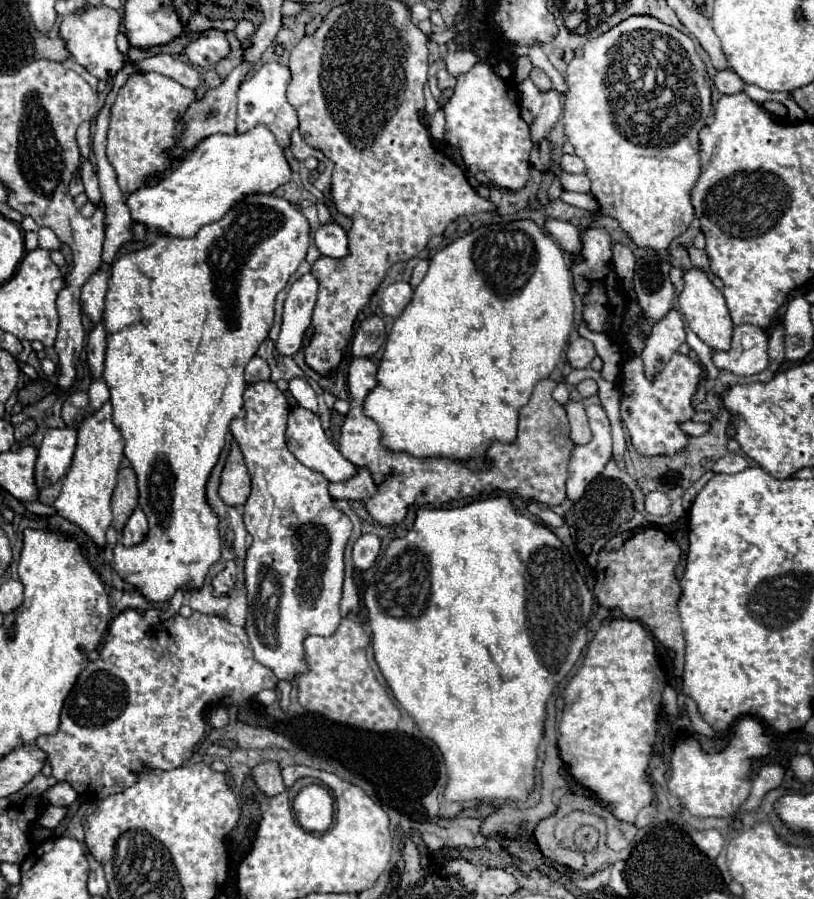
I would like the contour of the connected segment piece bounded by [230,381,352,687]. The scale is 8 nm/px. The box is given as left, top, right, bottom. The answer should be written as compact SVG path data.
M258 381L258 383L252 383L246 387L246 393L244 393L244 407L246 407L246 417L244 419L232 419L230 423L230 431L234 435L234 439L238 441L240 449L242 449L242 455L246 459L246 465L248 465L248 473L252 477L252 493L244 505L244 525L246 525L246 531L252 535L252 545L248 547L246 551L246 561L244 561L244 577L246 577L246 591L248 591L248 619L246 619L246 633L248 633L248 639L250 639L250 645L254 649L254 659L262 665L266 665L268 669L274 671L274 675L280 679L280 681L288 681L292 687L298 687L298 675L302 673L308 673L308 663L306 663L306 653L304 653L304 639L310 637L310 635L332 635L340 621L342 621L342 615L340 615L340 599L342 599L342 583L344 583L344 547L346 547L346 541L352 533L352 521L348 519L348 515L340 509L336 509L334 505L334 499L330 497L328 493L328 479L308 467L304 467L286 447L286 441L284 441L284 429L286 429L286 419L288 419L288 401L284 397L284 393L272 383L272 381Z

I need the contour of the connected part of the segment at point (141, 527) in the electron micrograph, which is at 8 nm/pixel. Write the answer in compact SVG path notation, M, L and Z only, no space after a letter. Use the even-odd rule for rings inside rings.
M136 507L134 509L134 513L130 515L130 519L128 519L128 523L124 525L124 529L122 529L122 537L120 537L120 543L122 545L136 545L136 543L140 543L142 541L142 537L146 535L146 531L148 531L148 521L146 521L146 515Z

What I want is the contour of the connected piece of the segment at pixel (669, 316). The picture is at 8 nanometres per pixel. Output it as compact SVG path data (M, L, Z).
M670 309L660 321L654 323L652 333L646 341L646 349L642 351L644 359L644 371L646 375L654 375L664 369L672 353L678 351L678 347L684 343L684 323L676 309Z

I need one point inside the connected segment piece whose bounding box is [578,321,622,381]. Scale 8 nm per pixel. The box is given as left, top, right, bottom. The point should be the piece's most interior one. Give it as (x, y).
(607, 349)

